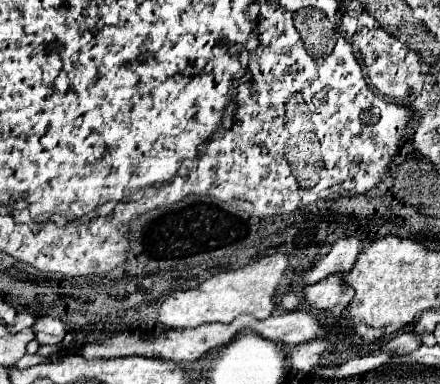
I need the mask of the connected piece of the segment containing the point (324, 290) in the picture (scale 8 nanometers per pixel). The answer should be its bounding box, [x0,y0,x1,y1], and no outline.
[303,273,355,319]

